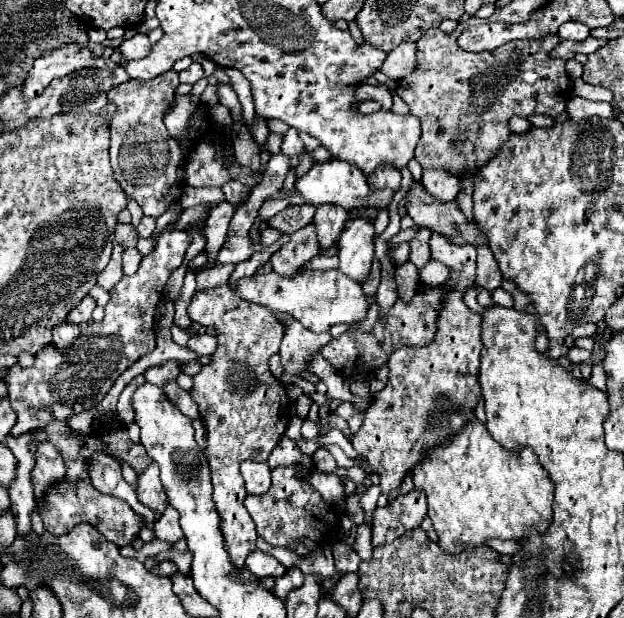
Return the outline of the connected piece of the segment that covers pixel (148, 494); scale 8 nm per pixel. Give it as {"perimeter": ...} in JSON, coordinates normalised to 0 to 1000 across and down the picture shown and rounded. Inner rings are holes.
{"perimeter":[[[244,751],[240,757],[234,757],[221,770],[221,790],[218,790],[218,796],[221,796],[221,809],[231,819],[237,819],[244,828],[256,828],[260,832],[266,825],[269,809],[266,809],[266,796],[260,790],[260,780],[256,780],[253,767],[256,764],[253,764],[250,751]]]}

